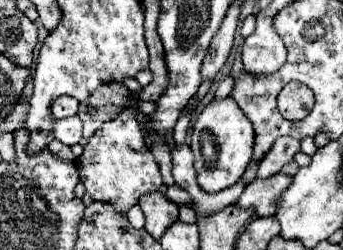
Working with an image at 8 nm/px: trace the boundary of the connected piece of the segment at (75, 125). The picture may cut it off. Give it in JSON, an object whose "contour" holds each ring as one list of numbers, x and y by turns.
{"contour":[[71,116,71,118,61,118,55,122,55,138,67,146,73,146,81,140,81,132,83,132,83,122,79,120,79,116]]}

